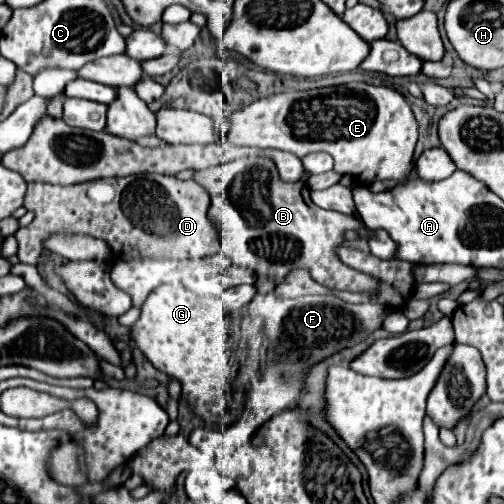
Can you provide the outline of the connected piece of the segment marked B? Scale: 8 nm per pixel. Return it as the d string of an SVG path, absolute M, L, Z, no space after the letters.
M264 155L240 157L240 159L234 159L232 163L196 171L192 179L196 183L200 183L212 197L210 219L218 225L220 235L222 235L224 253L232 259L234 265L246 265L258 277L270 275L276 281L276 285L284 281L288 271L292 271L296 267L306 267L310 271L312 279L328 289L340 289L340 291L352 291L352 293L372 293L376 289L378 281L374 277L364 275L364 273L344 265L334 253L334 247L342 245L342 241L344 241L342 233L346 229L358 229L360 223L350 215L326 211L326 209L314 205L306 185L282 181L272 159L268 159Z

